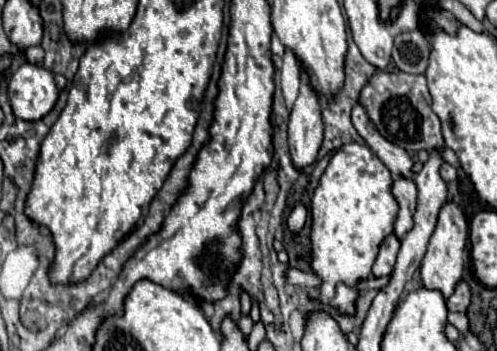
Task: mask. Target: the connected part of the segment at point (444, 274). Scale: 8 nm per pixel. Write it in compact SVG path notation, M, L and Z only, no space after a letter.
M446 203L438 215L438 225L436 231L430 239L426 257L422 261L420 267L420 275L422 275L422 287L426 289L436 289L444 295L444 299L448 299L454 291L456 285L462 281L465 262L467 260L467 239L468 239L468 221L462 215L462 211L454 205L454 203Z

